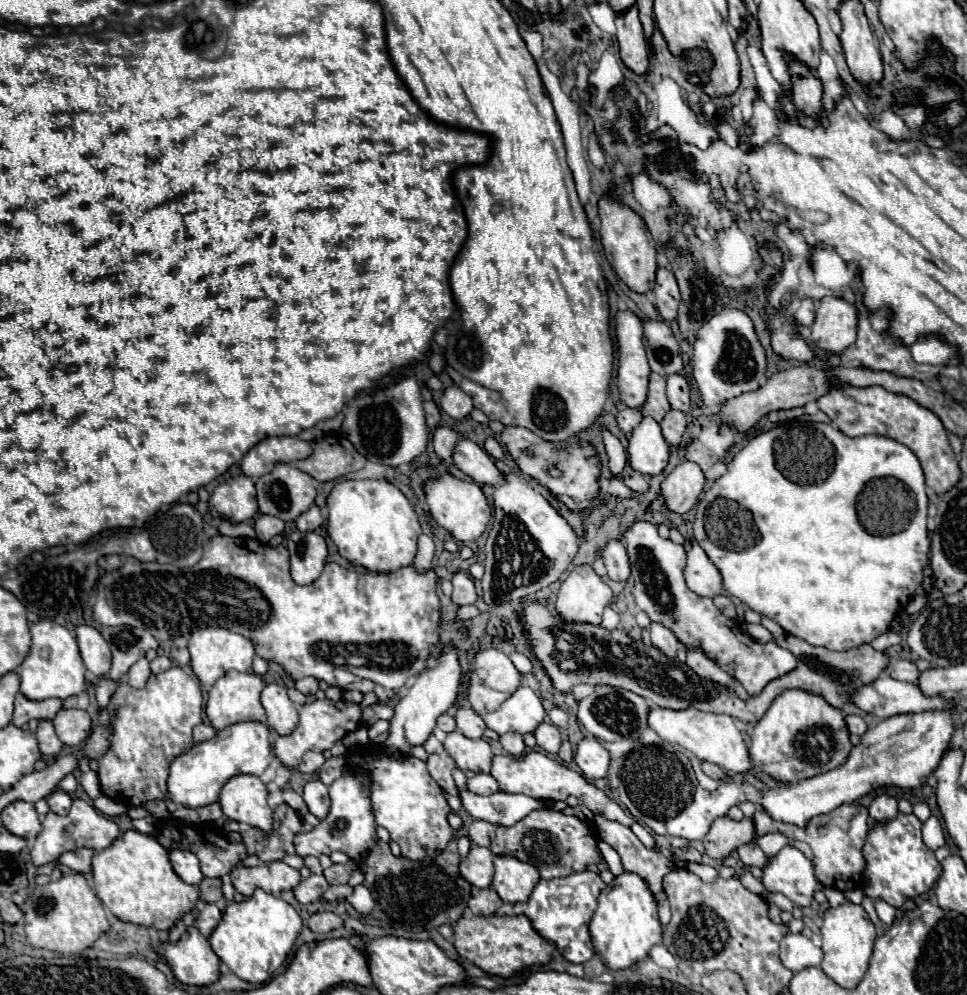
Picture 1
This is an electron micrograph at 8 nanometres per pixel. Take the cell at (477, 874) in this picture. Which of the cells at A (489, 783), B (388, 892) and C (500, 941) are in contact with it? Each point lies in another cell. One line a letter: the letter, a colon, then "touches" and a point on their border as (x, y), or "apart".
A: apart
B: touches (462, 875)
C: apart

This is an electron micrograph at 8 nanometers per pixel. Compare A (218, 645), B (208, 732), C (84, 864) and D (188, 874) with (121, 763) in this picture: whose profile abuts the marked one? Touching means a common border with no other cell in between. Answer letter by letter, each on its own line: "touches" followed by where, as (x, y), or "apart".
A: touches (197, 681)
B: touches (192, 731)
C: apart
D: apart

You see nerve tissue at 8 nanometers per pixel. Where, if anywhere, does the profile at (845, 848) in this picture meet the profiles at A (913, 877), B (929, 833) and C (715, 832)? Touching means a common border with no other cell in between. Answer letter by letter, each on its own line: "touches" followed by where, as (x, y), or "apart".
A: touches (864, 857)
B: apart
C: touches (754, 830)

